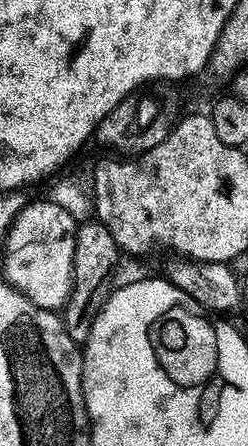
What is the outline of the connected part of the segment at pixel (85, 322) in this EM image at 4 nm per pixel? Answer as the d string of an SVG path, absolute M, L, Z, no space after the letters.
M82 222L78 226L75 237L75 257L73 258L73 288L70 289L69 300L63 308L63 322L67 337L71 337L71 341L79 345L87 341L91 333L91 325L99 309L103 309L109 292L115 286L113 270L117 267L117 255L119 256L119 246L108 222Z

